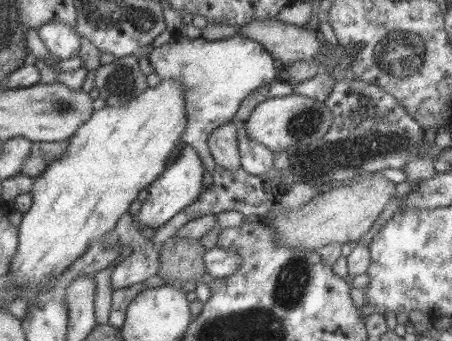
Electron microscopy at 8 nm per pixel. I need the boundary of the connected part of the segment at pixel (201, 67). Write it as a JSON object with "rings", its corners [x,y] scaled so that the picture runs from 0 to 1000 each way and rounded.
{"rings":[[[531,100],[491,117],[394,106],[354,138],[332,138],[321,170],[350,229],[398,238],[398,267],[409,284],[403,317],[409,317],[414,358],[396,416],[420,428],[440,455],[449,493],[462,507],[476,487],[458,428],[465,387],[515,349],[546,276],[611,238],[611,194],[600,158],[562,114]]]}

